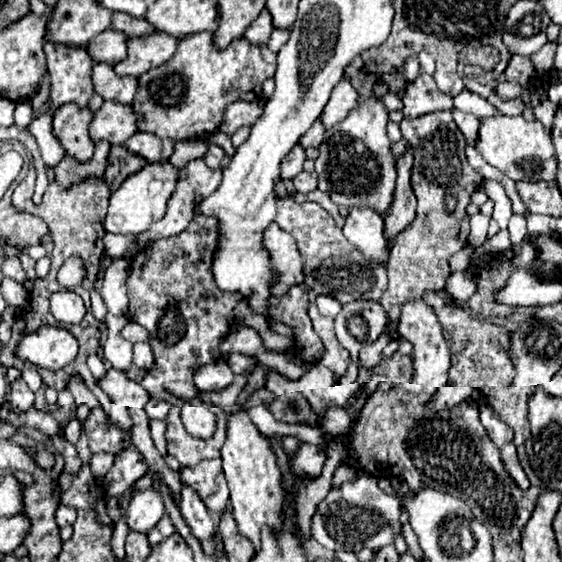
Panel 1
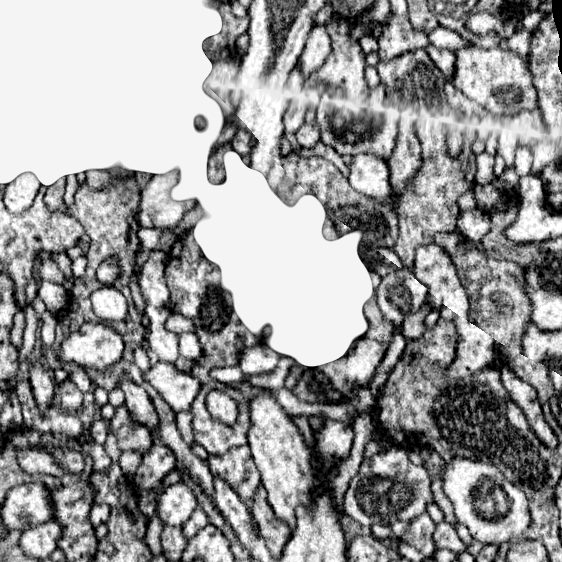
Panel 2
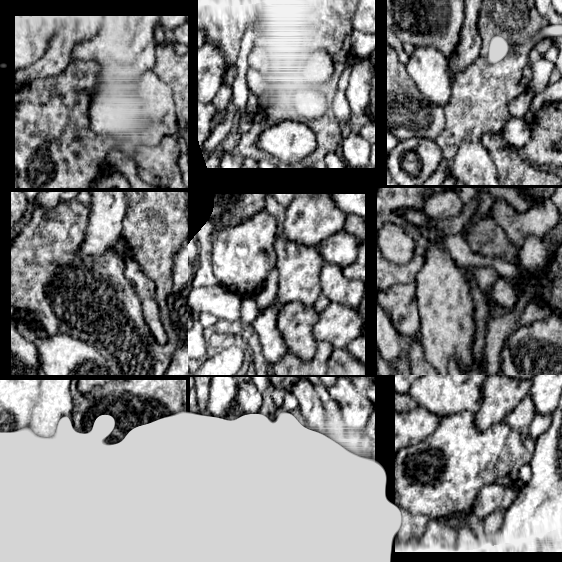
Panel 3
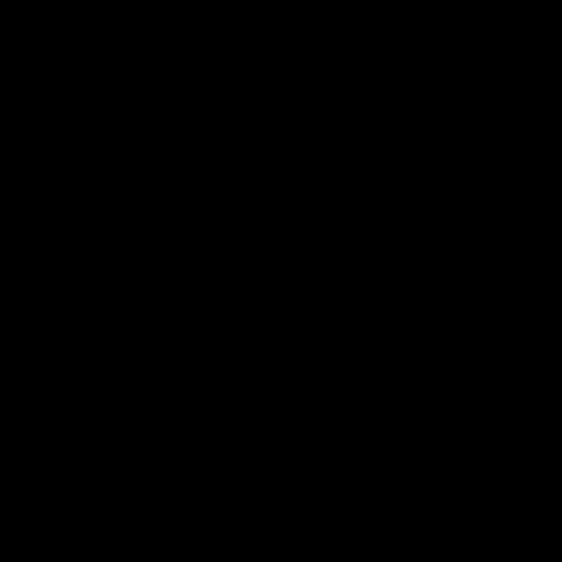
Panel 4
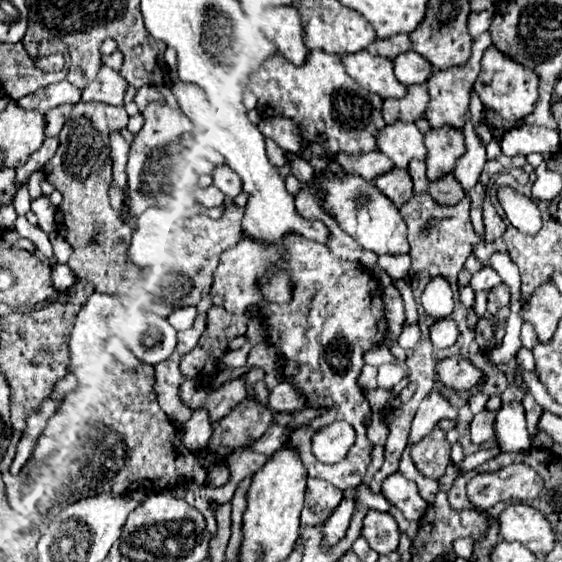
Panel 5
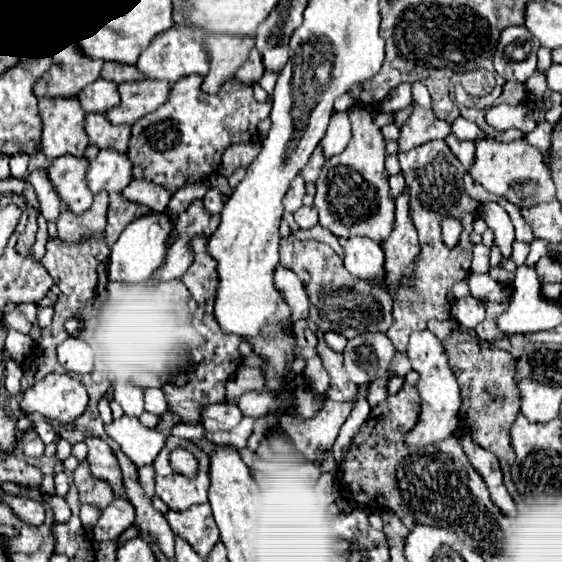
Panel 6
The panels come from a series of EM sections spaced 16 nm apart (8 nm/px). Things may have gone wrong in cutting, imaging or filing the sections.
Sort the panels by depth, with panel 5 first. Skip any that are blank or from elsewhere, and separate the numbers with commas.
5, 3, 1, 2, 6

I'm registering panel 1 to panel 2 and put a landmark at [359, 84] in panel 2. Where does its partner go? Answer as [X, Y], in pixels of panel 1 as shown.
[381, 139]

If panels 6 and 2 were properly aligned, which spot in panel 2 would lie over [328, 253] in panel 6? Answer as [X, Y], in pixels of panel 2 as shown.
[331, 171]

